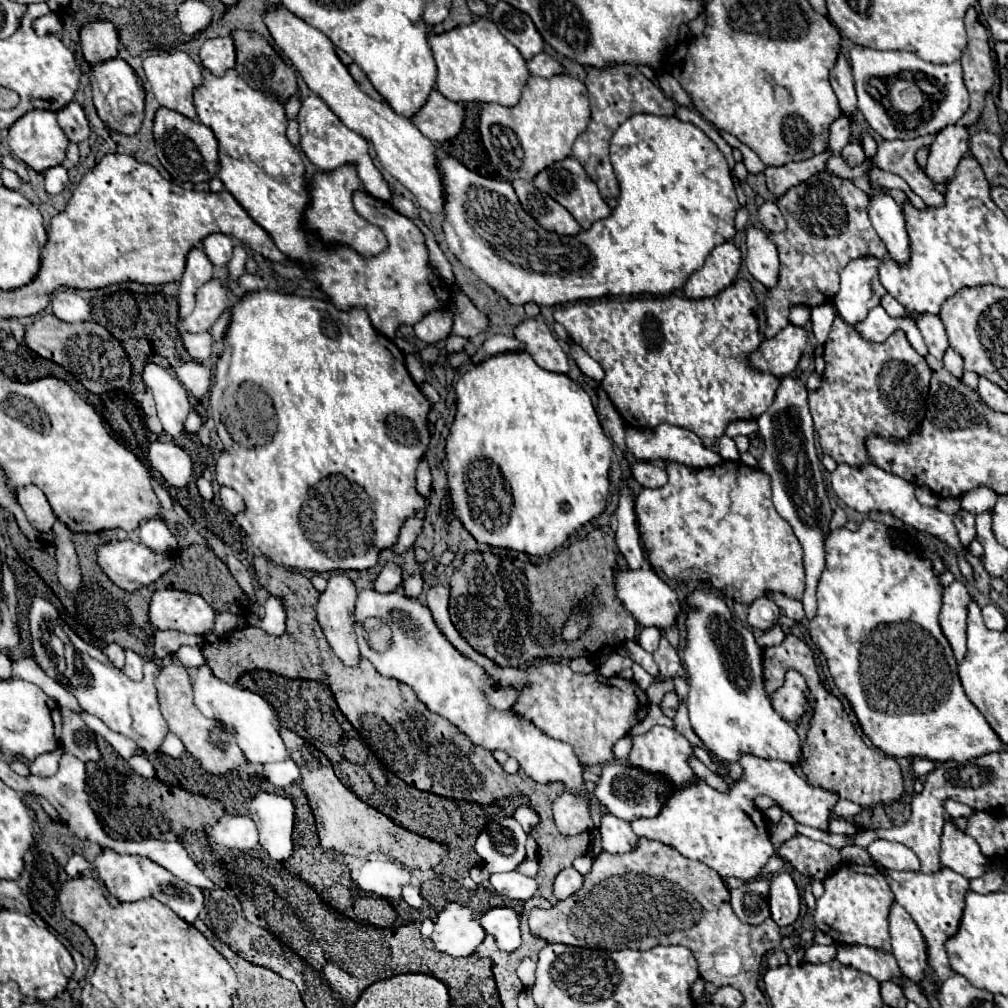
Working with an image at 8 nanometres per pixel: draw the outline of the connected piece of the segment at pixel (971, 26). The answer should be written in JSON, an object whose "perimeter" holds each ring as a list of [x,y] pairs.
{"perimeter":[[[969,8],[965,14],[967,28],[967,48],[961,56],[963,64],[963,80],[973,98],[973,108],[959,120],[963,126],[973,126],[979,122],[979,114],[983,112],[983,98],[993,86],[995,70],[989,48],[989,32],[983,26],[975,8]]]}

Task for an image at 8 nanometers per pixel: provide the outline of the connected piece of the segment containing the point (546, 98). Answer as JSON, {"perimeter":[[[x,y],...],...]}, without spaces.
{"perimeter":[[[567,74],[551,78],[531,76],[517,106],[505,108],[499,104],[485,104],[481,108],[479,136],[491,164],[505,180],[533,180],[543,168],[571,154],[575,138],[587,128],[589,120],[587,86],[581,80]]]}

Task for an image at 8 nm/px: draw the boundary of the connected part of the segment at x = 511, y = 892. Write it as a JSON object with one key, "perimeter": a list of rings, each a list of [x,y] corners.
{"perimeter":[[[517,870],[503,872],[503,874],[491,874],[489,882],[497,894],[509,896],[513,900],[529,900],[537,894],[537,880]]]}

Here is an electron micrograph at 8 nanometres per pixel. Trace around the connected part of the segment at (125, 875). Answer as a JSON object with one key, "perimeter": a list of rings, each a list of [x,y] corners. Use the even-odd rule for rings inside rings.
{"perimeter":[[[103,848],[101,854],[97,854],[93,862],[89,862],[89,868],[103,880],[109,894],[119,902],[139,902],[145,898],[155,898],[161,904],[169,906],[179,918],[183,918],[189,924],[195,922],[199,910],[203,908],[203,892],[197,886],[185,884],[169,870],[155,864],[153,860],[147,860],[145,856],[135,856],[135,854],[123,856],[111,848]]]}

